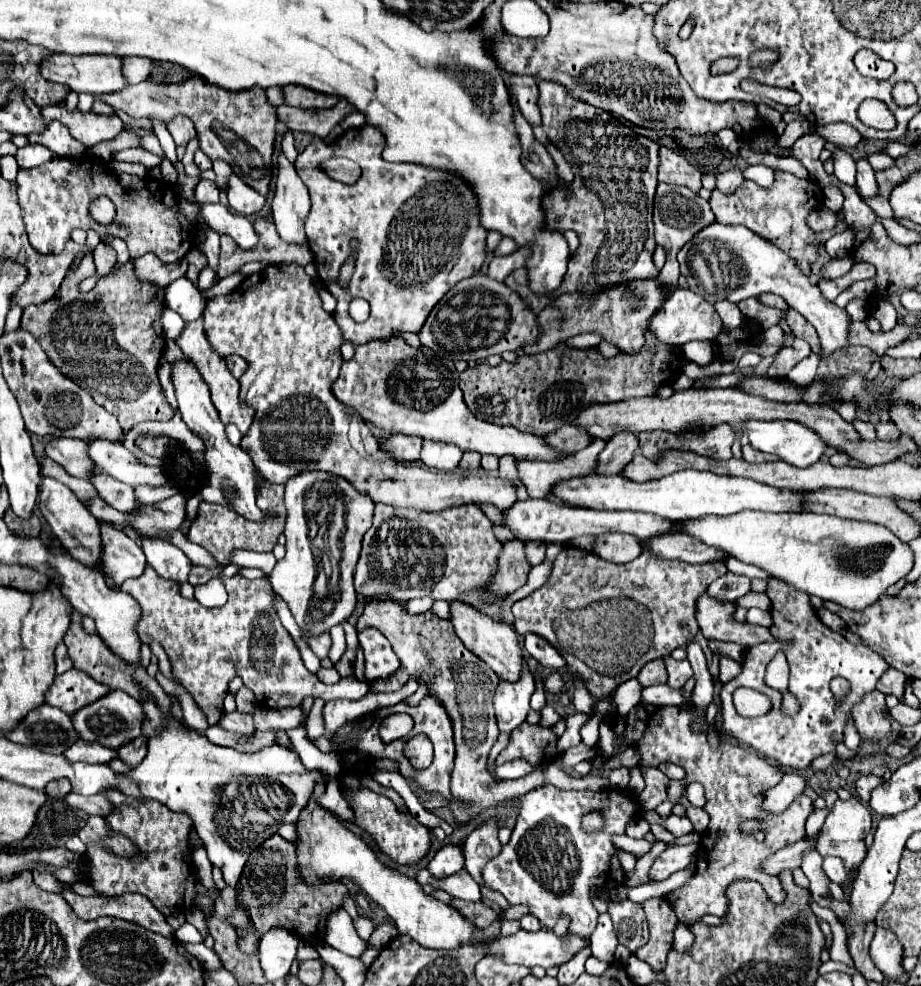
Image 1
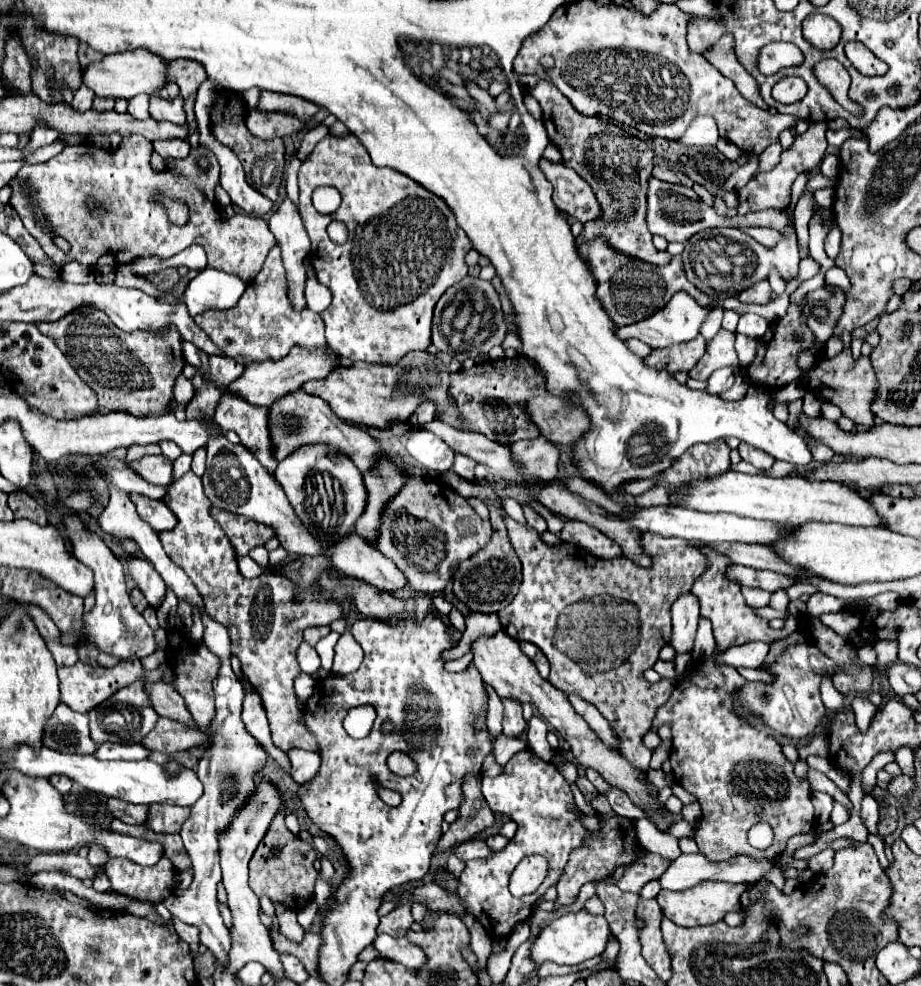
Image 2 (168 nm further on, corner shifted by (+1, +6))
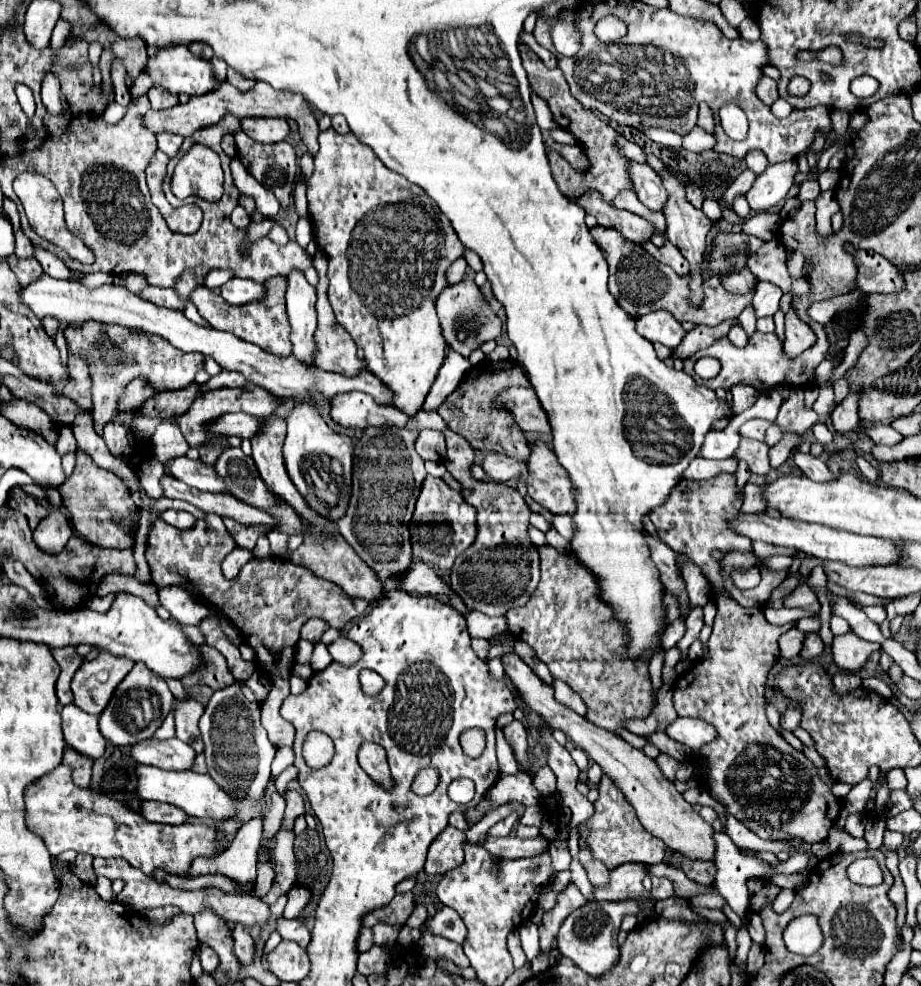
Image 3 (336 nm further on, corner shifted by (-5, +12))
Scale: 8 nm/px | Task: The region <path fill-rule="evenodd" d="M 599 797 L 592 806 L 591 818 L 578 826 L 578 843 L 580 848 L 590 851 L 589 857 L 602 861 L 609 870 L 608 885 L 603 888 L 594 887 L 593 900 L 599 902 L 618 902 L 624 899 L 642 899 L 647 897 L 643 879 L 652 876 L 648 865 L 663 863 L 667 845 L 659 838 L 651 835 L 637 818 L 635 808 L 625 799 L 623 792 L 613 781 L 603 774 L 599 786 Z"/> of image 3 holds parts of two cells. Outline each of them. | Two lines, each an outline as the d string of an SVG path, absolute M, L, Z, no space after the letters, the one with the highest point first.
M603 774L599 786L599 797L592 806L594 812L591 818L578 826L578 843L580 848L590 851L589 857L602 861L609 870L629 862L653 865L663 863L667 845L659 838L651 835L637 818L635 808L625 799L623 792L613 784L613 781Z
M629 862L612 869L608 885L594 887L593 900L599 902L618 902L624 899L647 897L643 879L652 876L648 864Z

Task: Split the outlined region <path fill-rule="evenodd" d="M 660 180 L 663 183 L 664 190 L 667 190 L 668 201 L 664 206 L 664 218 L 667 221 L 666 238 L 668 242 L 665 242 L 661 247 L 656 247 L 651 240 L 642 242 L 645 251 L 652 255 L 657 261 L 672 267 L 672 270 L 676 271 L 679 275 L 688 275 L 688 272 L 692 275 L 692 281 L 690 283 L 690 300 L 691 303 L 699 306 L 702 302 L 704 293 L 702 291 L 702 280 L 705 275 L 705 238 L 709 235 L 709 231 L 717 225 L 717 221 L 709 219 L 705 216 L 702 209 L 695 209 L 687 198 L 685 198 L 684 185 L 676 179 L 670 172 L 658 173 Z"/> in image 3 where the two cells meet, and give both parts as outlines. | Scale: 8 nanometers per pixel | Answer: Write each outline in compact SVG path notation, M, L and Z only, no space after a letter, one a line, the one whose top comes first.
M670 172L658 173L663 183L664 190L667 190L668 201L664 206L664 218L667 221L666 238L668 242L678 247L683 257L690 263L690 273L692 281L690 283L690 300L691 303L699 306L702 302L704 293L702 291L702 280L705 275L705 238L709 235L709 231L717 225L717 221L709 219L705 216L702 209L695 209L687 198L685 198L684 185L676 179Z
M647 240L647 242L642 242L640 245L657 261L672 267L676 274L688 275L688 272L690 272L690 263L673 243L665 242L661 247L656 247L651 240Z

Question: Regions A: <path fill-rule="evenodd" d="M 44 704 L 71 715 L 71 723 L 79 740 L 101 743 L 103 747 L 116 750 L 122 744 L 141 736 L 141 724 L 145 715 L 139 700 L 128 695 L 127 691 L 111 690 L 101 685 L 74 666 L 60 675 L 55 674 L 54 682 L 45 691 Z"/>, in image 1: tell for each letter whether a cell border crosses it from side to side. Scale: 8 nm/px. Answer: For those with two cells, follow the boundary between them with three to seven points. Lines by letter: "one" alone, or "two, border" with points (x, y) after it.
A: two, border (111, 690), (92, 702), (81, 706), (71, 716)

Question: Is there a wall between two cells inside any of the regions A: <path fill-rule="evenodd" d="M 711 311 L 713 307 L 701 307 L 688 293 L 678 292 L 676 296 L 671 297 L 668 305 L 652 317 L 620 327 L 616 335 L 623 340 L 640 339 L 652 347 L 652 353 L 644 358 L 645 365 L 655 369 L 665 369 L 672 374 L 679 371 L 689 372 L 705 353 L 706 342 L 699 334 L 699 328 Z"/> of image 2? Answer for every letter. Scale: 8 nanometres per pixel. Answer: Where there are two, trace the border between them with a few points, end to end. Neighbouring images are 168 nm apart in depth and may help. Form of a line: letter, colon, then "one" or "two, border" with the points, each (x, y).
A: two, border (699, 334), (691, 340), (652, 350)

